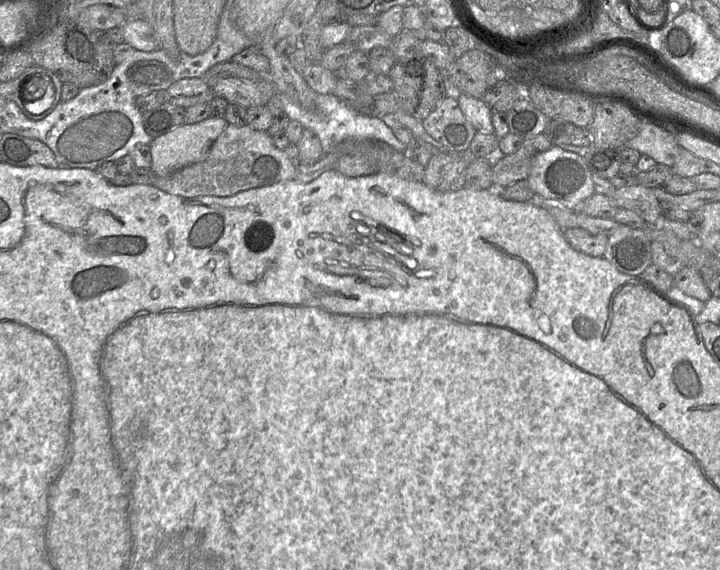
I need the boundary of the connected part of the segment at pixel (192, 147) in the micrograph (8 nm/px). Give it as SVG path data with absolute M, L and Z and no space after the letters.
M211 116L194 124L182 124L153 139L150 146L152 164L150 170L157 177L166 177L174 172L198 163L206 158L211 146L227 126L224 117Z

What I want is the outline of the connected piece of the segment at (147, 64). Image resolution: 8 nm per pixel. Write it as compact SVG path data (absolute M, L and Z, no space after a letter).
M143 60L128 69L130 87L135 97L155 90L167 90L173 83L170 69L159 61Z

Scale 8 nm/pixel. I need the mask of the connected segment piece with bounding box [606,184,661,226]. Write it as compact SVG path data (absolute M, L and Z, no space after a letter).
M639 184L613 189L610 197L618 208L628 209L639 215L648 226L655 226L661 215L659 201L654 190Z

